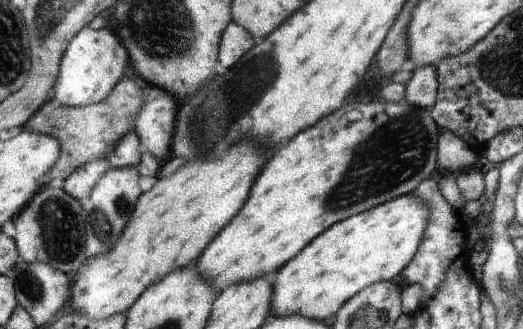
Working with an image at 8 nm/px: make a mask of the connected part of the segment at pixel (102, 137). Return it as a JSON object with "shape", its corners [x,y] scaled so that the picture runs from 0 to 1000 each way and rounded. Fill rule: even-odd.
{"shape":[[[245,237],[241,246],[233,240],[203,304],[168,322],[145,328],[107,316],[103,301],[92,304],[55,377],[69,398],[105,416],[119,435],[119,489],[111,489],[107,514],[96,520],[96,544],[124,550],[157,502],[172,498],[172,489],[187,486],[191,477],[207,477],[207,465],[218,459],[233,416],[241,416],[249,398],[258,398],[272,319],[275,274]]]}

